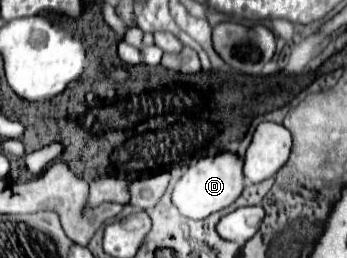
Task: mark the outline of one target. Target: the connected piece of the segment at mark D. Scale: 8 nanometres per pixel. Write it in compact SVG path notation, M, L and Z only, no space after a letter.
M221 152L217 156L205 156L191 164L173 190L173 204L187 218L207 218L209 214L231 206L243 192L243 158L231 152Z

